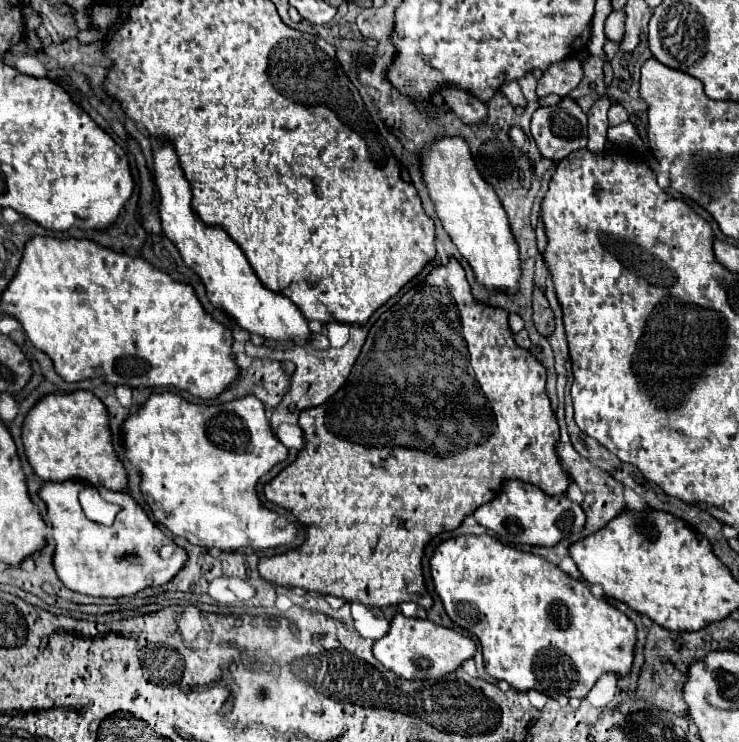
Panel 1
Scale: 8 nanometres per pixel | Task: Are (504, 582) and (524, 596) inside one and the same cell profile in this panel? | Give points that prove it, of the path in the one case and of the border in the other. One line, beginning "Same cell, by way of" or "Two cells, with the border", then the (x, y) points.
Same cell, by way of (521, 595)

